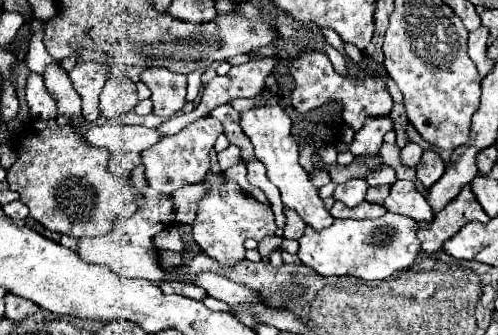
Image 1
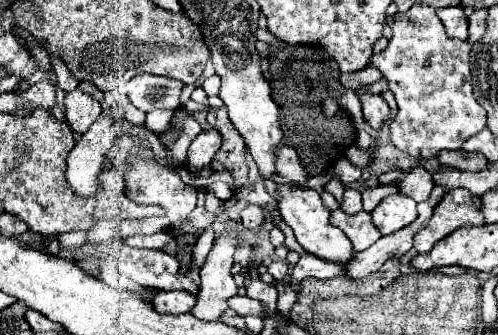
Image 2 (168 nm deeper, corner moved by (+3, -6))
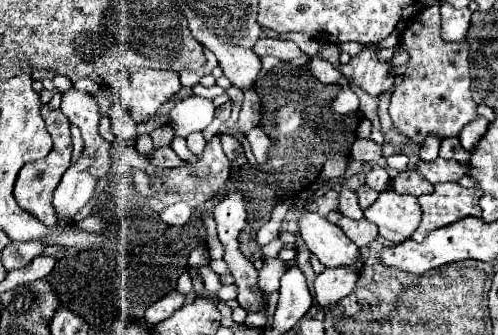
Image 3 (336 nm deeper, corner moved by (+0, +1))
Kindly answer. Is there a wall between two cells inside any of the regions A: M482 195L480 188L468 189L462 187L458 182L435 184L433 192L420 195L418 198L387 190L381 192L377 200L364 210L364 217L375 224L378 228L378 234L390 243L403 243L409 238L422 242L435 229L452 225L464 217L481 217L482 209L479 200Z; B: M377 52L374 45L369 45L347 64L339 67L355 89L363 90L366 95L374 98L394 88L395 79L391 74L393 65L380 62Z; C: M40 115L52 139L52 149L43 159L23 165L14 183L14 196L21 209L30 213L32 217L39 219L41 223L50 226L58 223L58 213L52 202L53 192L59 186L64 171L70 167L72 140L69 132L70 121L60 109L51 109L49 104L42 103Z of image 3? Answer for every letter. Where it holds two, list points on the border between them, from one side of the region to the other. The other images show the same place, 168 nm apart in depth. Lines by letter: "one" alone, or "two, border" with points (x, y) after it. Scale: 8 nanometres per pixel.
A: two, border (418, 198), (421, 217), (410, 234), (411, 237)
B: one
C: one

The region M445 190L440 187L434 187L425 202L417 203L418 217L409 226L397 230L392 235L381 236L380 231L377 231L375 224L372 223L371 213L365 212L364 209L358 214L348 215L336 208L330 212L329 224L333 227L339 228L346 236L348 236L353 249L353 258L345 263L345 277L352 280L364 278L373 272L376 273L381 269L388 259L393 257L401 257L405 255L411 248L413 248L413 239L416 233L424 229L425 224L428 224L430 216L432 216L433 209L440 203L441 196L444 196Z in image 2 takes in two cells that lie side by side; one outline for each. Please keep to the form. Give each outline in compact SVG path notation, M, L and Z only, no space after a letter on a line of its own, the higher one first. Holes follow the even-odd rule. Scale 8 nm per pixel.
M434 187L428 200L417 203L418 217L414 222L392 235L381 236L367 250L353 253L353 258L345 263L345 277L352 280L364 278L373 272L378 272L388 259L401 257L409 252L413 248L414 235L428 224L433 209L440 203L444 193L443 188Z
M336 208L330 212L329 224L348 236L353 253L367 250L381 238L380 231L377 231L375 224L372 223L371 213L365 212L364 209L358 214L348 215L341 208Z

